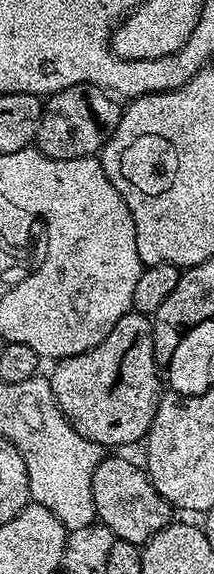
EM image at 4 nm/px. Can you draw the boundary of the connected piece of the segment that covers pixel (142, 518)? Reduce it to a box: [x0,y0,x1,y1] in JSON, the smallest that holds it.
[92,456,172,546]

